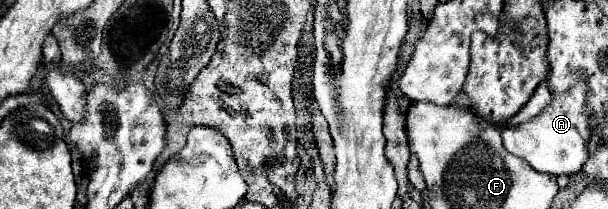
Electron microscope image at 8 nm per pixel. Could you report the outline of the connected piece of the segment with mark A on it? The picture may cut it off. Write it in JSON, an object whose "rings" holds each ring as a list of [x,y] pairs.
{"rings":[[[581,79],[565,95],[553,95],[553,103],[541,117],[527,121],[519,127],[503,127],[503,145],[509,153],[525,159],[533,169],[551,175],[575,175],[587,161],[589,111],[585,109],[585,81]]]}

